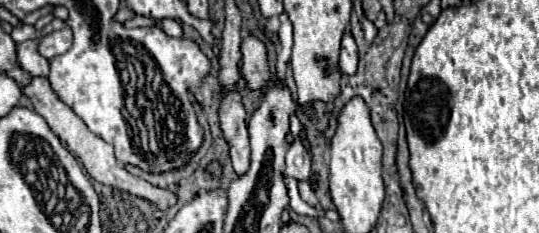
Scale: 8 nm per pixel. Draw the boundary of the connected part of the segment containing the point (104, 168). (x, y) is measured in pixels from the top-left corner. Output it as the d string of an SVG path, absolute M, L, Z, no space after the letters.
M33 78L33 82L23 90L23 94L31 100L33 108L37 114L41 114L45 118L45 122L49 124L49 128L55 132L55 136L59 136L59 140L73 152L73 156L85 166L85 170L89 172L89 176L105 186L111 186L111 188L119 188L123 192L129 192L133 196L139 196L143 200L149 200L157 210L167 210L171 208L173 204L177 204L177 194L171 192L171 190L163 190L163 188L157 188L153 184L149 184L147 180L143 178L137 178L137 176L131 176L123 164L117 162L115 154L113 154L113 148L111 144L107 144L103 138L95 136L87 126L85 122L69 108L65 106L57 94L51 90L51 84L47 78Z

